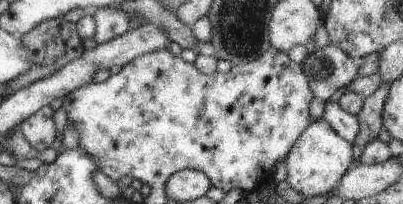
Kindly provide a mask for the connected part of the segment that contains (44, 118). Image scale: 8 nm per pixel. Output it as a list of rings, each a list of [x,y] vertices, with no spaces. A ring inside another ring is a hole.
[[[49,105],[40,107],[27,119],[17,126],[23,134],[25,141],[35,149],[42,151],[53,142],[55,135],[55,125],[53,124],[53,109]]]

